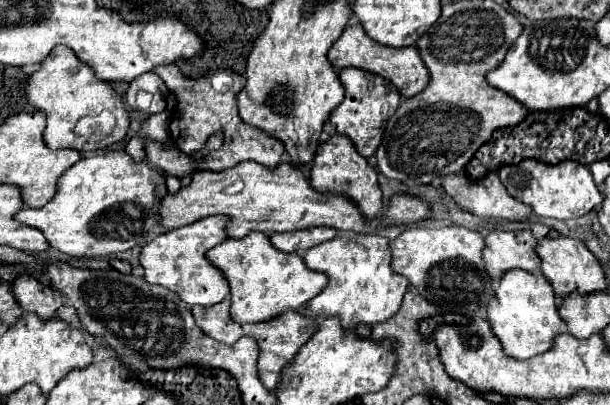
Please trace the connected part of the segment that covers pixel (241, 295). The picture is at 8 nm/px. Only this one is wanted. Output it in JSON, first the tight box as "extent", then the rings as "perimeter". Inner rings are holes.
{"extent":[209,232,329,324],"perimeter":[[[251,232],[245,238],[227,238],[209,250],[209,262],[223,270],[231,286],[231,318],[239,324],[265,322],[287,310],[299,310],[313,300],[329,282],[323,272],[309,270],[295,252],[283,254],[275,250],[263,232]]]}

